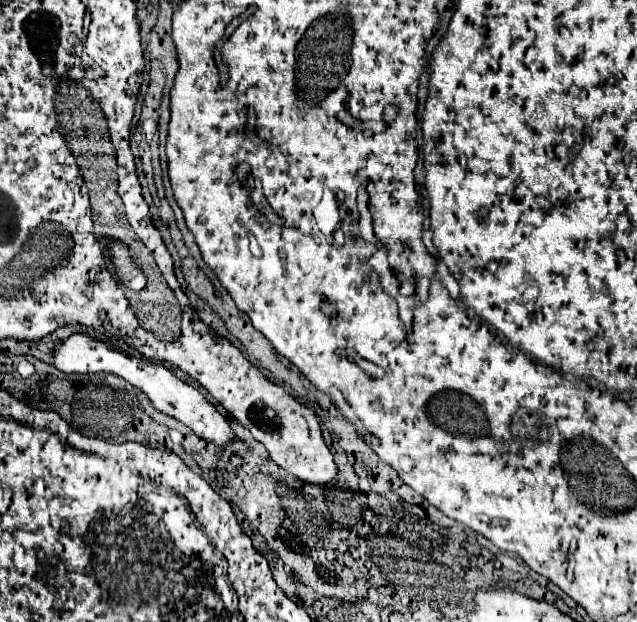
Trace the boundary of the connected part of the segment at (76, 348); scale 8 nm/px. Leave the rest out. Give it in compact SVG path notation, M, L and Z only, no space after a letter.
M73 334L55 350L55 368L59 368L65 374L73 374L73 372L83 372L83 374L109 372L109 374L115 374L115 376L123 378L125 382L129 382L131 386L139 388L157 410L161 410L167 416L173 416L175 420L183 422L185 426L189 426L199 438L213 442L215 446L227 446L227 444L235 442L235 432L231 430L229 420L225 416L221 416L217 412L217 408L197 388L179 380L163 364L155 364L155 362L147 362L143 358L127 356L123 352L109 348L103 342L93 340L87 334Z

